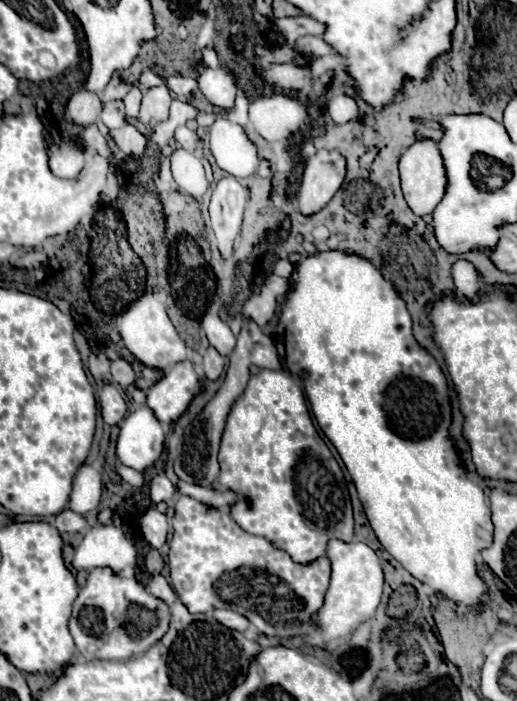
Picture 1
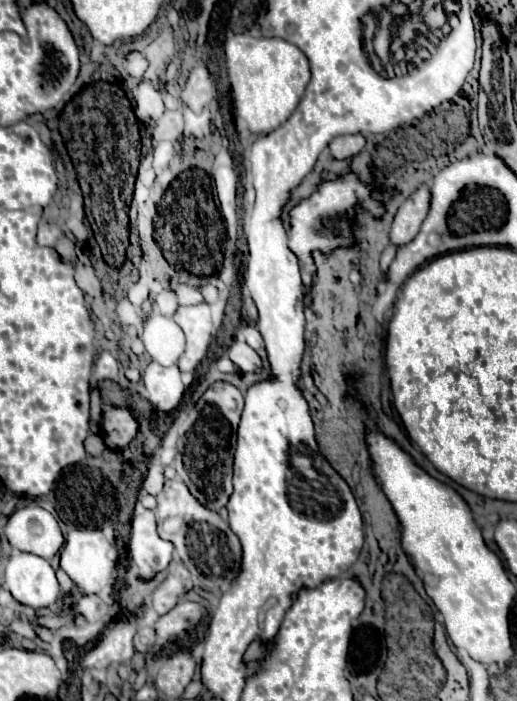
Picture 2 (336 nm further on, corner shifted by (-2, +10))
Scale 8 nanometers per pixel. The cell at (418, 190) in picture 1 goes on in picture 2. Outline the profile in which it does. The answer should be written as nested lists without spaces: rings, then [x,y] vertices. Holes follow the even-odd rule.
[[[422,185],[398,209],[390,229],[390,243],[394,245],[410,243],[418,235],[420,225],[428,215],[428,207],[430,207],[430,191],[426,185]]]

